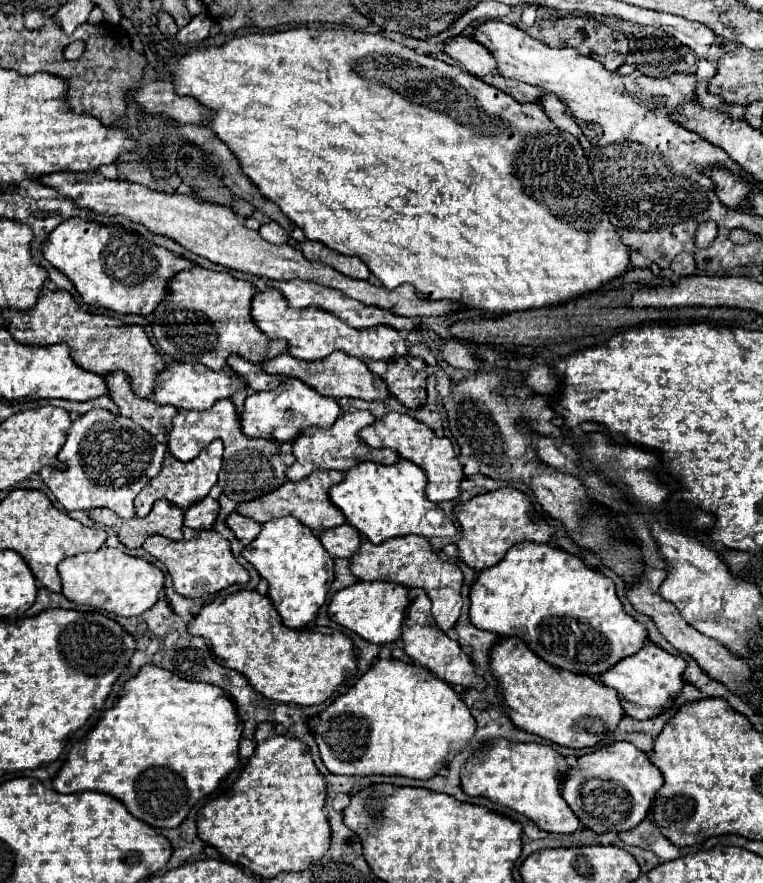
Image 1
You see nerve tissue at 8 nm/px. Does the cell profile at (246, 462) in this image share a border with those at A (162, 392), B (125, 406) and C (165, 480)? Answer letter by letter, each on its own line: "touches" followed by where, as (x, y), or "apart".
A: touches (204, 410)
B: touches (171, 422)
C: touches (222, 454)

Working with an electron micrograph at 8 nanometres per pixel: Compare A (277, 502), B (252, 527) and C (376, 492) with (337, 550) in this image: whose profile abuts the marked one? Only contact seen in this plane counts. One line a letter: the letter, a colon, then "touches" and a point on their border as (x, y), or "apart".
A: touches (332, 528)
B: apart
C: touches (357, 530)

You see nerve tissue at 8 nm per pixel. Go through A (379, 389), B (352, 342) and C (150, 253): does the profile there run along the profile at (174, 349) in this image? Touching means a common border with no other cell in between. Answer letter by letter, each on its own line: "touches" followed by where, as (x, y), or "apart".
A: touches (273, 357)
B: touches (261, 329)
C: touches (168, 291)

